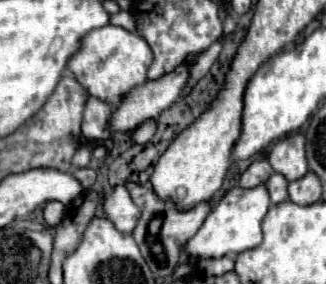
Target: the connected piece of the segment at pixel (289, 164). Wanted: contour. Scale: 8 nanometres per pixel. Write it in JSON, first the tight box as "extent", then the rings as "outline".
{"extent":[268,134,308,180],"outline":[[[290,134],[282,140],[278,140],[268,160],[272,168],[286,176],[286,180],[298,180],[308,172],[308,160],[306,160],[306,136],[304,134]]]}

